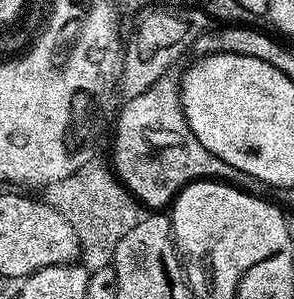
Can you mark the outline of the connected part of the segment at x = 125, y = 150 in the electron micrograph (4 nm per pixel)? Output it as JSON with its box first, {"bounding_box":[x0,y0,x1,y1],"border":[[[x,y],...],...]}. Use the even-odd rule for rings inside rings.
{"bounding_box":[112,74,190,194],"border":[[[167,74],[154,82],[142,94],[127,99],[121,105],[116,119],[112,124],[112,140],[114,136],[114,162],[112,169],[115,176],[123,181],[134,194],[140,193],[141,188],[150,188],[152,181],[146,178],[146,158],[150,155],[140,154],[138,148],[144,146],[144,136],[154,144],[162,144],[167,148],[169,144],[178,144],[186,131],[190,129],[186,122],[186,115],[182,110],[182,93],[177,79]]]}

